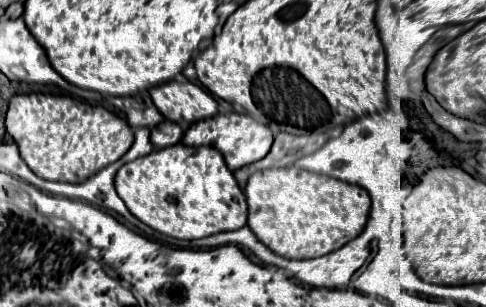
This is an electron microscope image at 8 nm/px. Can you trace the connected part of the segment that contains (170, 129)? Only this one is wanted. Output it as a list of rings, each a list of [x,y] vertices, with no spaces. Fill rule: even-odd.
[[[160,122],[160,126],[154,126],[152,128],[152,134],[150,134],[150,142],[154,144],[154,148],[168,148],[168,146],[174,146],[182,140],[184,132],[178,124],[174,122]]]

